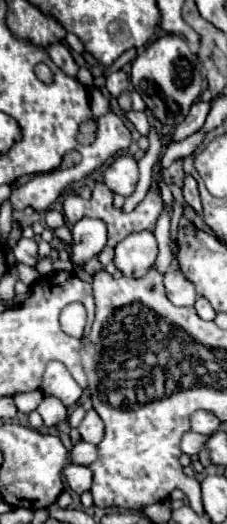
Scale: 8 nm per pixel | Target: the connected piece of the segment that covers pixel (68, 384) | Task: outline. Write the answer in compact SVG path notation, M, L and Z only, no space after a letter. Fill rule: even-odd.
M56 361L48 363L40 389L42 389L44 395L56 395L66 407L74 405L82 395L80 385L72 379L68 369L62 363L56 363Z

